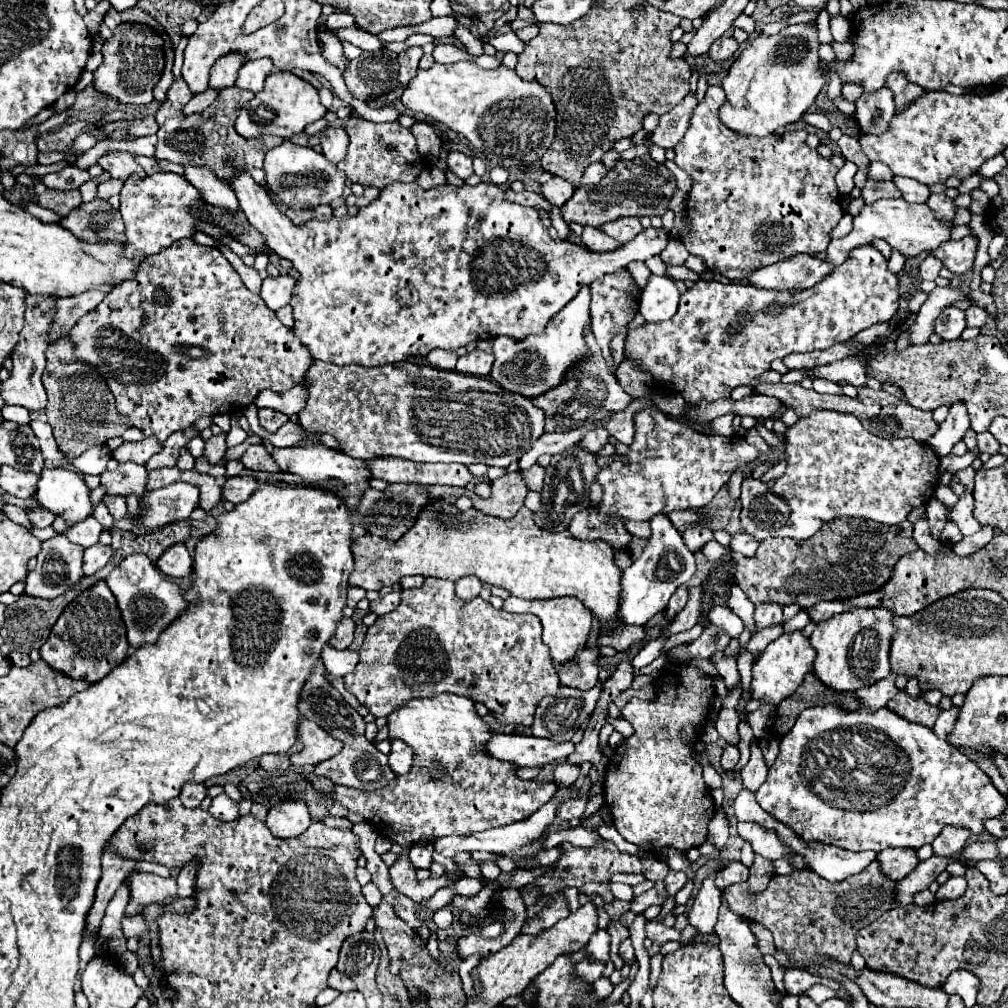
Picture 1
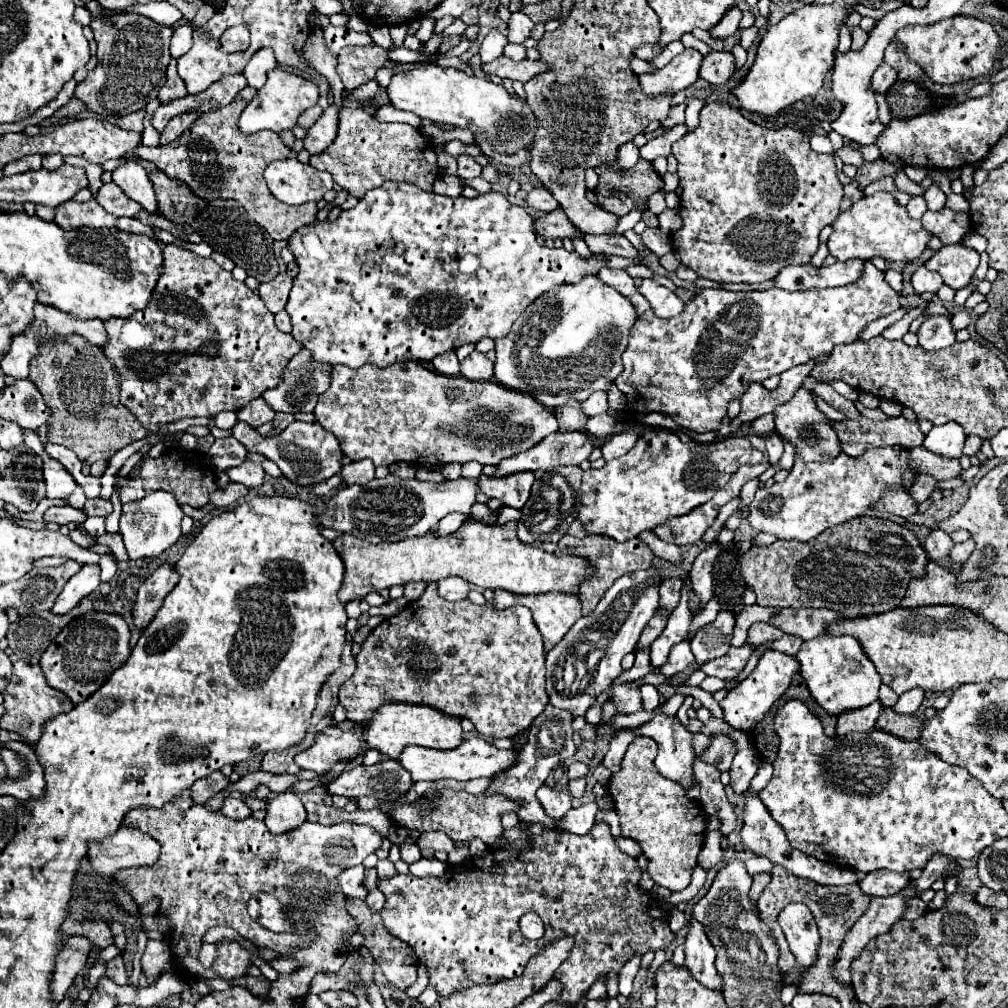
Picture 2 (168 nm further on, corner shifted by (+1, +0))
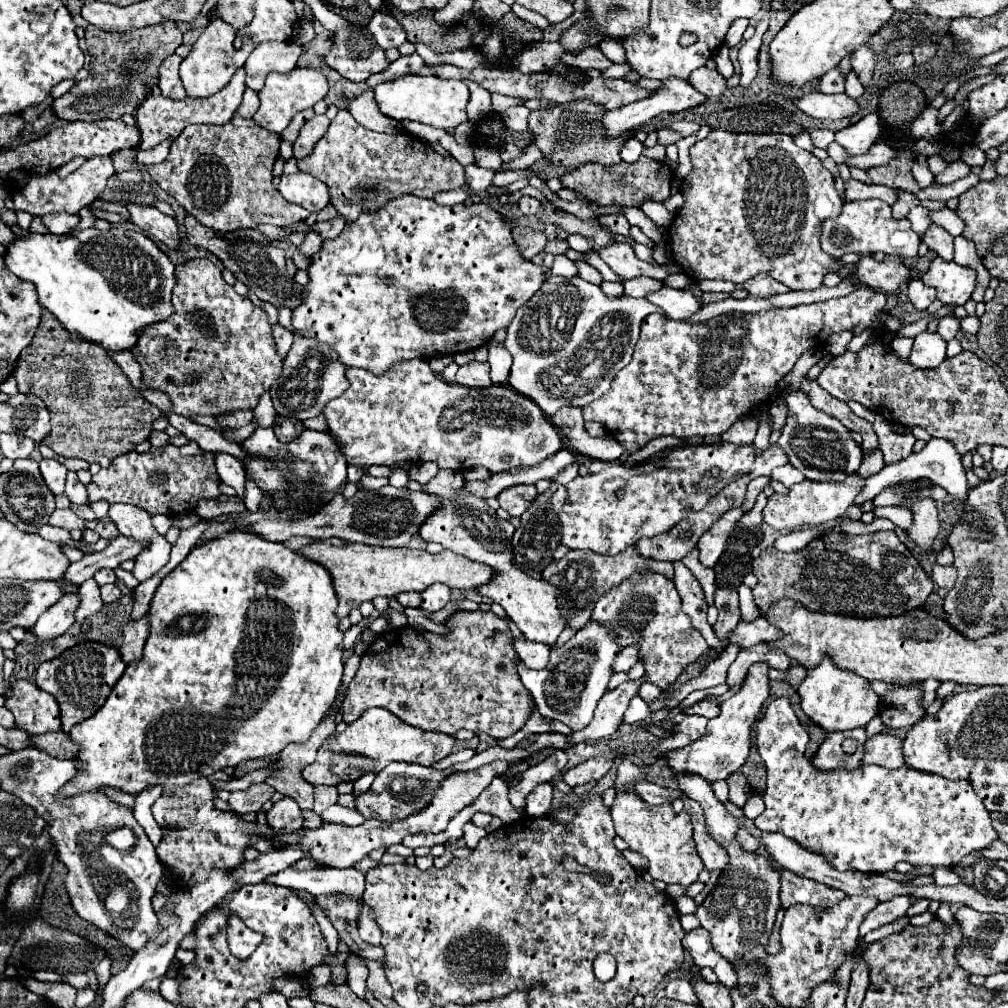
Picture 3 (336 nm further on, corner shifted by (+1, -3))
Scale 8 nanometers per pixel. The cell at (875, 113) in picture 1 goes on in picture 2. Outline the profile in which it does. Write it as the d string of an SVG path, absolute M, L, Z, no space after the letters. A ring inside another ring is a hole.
M882 62L882 64L876 68L874 76L872 76L872 90L878 90L882 96L886 96L886 92L888 92L890 86L896 82L896 78L898 78L896 68L892 68L890 64Z

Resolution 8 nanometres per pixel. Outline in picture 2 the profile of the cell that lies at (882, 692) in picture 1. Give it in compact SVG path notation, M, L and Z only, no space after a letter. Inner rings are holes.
M876 700L870 706L862 708L862 710L850 710L846 712L842 718L838 718L836 724L836 736L846 736L850 732L868 732L874 730L876 726L876 718L880 716L882 704Z

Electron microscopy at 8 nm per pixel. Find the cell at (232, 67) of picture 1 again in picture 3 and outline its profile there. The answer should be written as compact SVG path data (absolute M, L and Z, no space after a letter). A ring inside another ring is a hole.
M244 69L236 71L236 77L232 77L232 81L220 91L216 93L216 97L208 97L204 101L196 101L190 97L184 97L180 101L174 99L166 99L162 95L154 97L150 95L142 105L140 111L136 111L136 127L140 129L140 149L152 149L154 145L158 145L160 141L168 139L168 137L178 137L182 133L182 129L186 125L192 123L212 123L212 125L222 125L228 123L234 115L234 111L238 109L242 95L244 95L246 83L244 83Z

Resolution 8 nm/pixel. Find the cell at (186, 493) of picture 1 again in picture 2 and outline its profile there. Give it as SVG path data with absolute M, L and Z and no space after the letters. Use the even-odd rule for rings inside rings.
M152 492L138 502L124 504L122 516L120 516L120 534L122 534L130 560L158 558L162 552L166 552L170 546L174 546L182 534L180 532L182 516L184 516L182 508L174 500L174 496L168 492Z

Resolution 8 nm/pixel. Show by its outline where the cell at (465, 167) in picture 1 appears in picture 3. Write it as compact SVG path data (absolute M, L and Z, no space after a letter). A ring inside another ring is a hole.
M472 163L472 165L466 165L464 167L464 175L466 175L466 183L470 185L470 189L474 193L478 193L478 191L484 191L492 183L494 171L482 169L482 167L478 167L478 165Z

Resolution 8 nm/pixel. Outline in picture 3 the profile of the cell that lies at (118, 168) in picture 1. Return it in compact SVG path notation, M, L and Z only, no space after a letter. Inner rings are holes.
M128 203L130 219L138 227L142 227L148 235L164 241L170 249L178 249L178 227L170 215L164 215L152 205L138 205L138 203Z

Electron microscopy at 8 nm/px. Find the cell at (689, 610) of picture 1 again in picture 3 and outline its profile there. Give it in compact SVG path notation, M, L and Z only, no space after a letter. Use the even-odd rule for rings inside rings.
M738 507L738 509L732 509L728 513L724 513L714 525L712 529L708 529L700 541L698 541L698 549L700 549L700 563L708 569L712 569L718 561L718 557L722 555L724 551L724 545L726 545L726 539L728 535L736 529L736 521L744 515L744 511Z

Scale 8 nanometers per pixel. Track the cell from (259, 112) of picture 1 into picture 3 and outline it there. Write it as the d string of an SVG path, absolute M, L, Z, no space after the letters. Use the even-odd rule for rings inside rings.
M296 67L296 69L292 69L290 73L284 73L284 75L270 73L264 89L260 91L260 109L254 115L254 123L280 135L298 111L312 109L316 101L326 97L326 93L328 93L328 83L326 83L326 77L320 71Z

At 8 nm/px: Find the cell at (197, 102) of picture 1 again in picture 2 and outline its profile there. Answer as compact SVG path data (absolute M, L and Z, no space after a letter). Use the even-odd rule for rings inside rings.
M186 112L186 114L180 114L178 118L172 118L166 126L166 130L162 130L160 134L160 142L158 144L168 144L168 142L174 142L194 120L196 120L198 114L192 114L192 112Z

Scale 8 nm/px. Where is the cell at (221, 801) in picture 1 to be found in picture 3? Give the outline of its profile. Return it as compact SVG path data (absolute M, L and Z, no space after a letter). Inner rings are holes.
M256 783L244 791L234 791L232 797L228 799L228 805L232 807L234 813L244 815L250 811L260 811L260 807L276 793L276 789L272 789L268 783Z

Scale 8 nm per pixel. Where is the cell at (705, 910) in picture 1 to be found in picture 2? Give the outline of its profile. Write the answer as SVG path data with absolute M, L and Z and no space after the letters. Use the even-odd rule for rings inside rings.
M692 920L692 924L688 926L684 952L686 952L684 966L696 978L696 982L716 992L722 992L722 978L714 966L716 950L710 946L710 940L706 938L700 922L696 920Z

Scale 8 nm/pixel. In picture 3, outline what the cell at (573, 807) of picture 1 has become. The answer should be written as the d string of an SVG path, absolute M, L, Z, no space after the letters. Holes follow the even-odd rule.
M538 783L526 797L528 817L544 817L552 809L552 799L554 799L552 783Z

